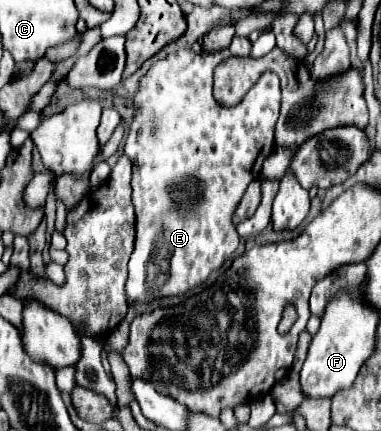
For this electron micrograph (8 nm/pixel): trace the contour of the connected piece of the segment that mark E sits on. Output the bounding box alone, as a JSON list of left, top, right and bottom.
[124,37,280,305]

